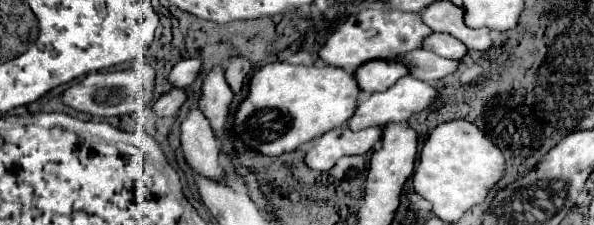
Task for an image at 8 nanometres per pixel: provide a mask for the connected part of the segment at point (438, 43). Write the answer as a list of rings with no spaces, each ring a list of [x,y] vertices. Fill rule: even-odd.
[[[432,33],[432,35],[428,35],[422,41],[422,49],[432,51],[432,53],[436,53],[440,57],[446,57],[446,59],[462,59],[462,55],[466,55],[466,51],[468,51],[462,41],[454,39],[448,33]]]

